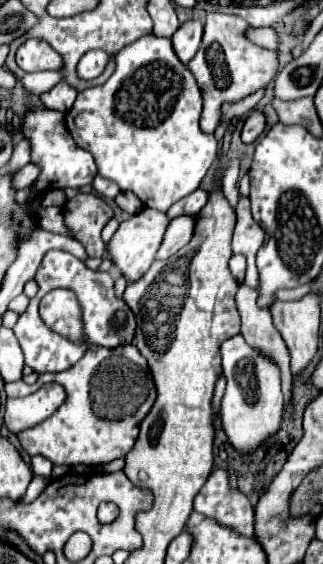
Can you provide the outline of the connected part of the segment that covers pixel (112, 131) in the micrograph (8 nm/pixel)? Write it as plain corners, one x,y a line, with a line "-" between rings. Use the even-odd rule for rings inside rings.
145,34
141,40
135,40
117,52
113,62
115,72
105,84
77,94
71,116
69,112
65,116
67,130
79,148
93,154
103,178
113,180
121,190
131,190
145,206
169,210
177,200
199,188
219,152
215,136
205,134
199,128
201,90
189,68
177,58
171,38

